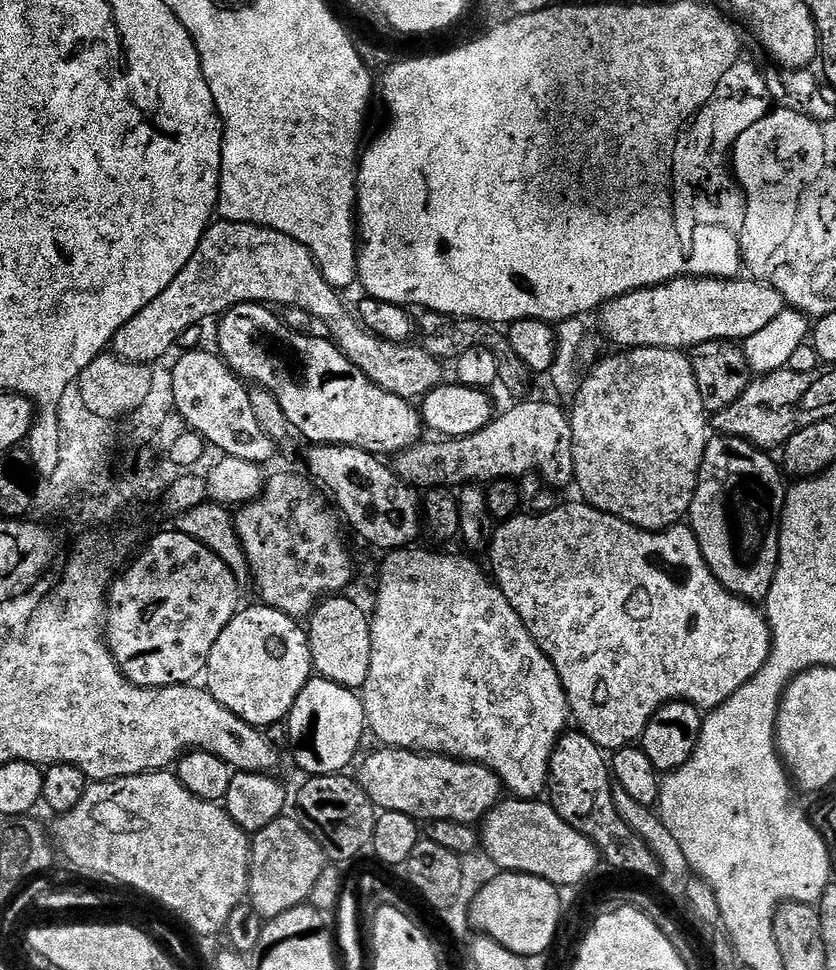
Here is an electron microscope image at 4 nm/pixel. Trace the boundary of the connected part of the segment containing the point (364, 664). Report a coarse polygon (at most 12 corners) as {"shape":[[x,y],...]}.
{"shape":[[347,595],[306,624],[315,675],[363,689],[372,626]]}

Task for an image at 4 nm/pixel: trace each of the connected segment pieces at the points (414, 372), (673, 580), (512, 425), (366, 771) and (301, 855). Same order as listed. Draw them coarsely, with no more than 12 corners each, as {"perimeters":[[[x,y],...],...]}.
{"perimeters":[[[217,219],[111,347],[155,365],[239,304],[293,304],[372,384],[409,402],[445,383],[412,342],[348,313],[302,242]],[[587,502],[491,533],[575,727],[639,741],[772,648],[687,523]],[[528,400],[469,436],[395,453],[413,489],[537,472],[571,485],[567,411]],[[381,747],[358,782],[377,809],[475,825],[500,779],[453,756]],[[285,814],[250,840],[248,895],[267,922],[305,903],[322,846]]]}

